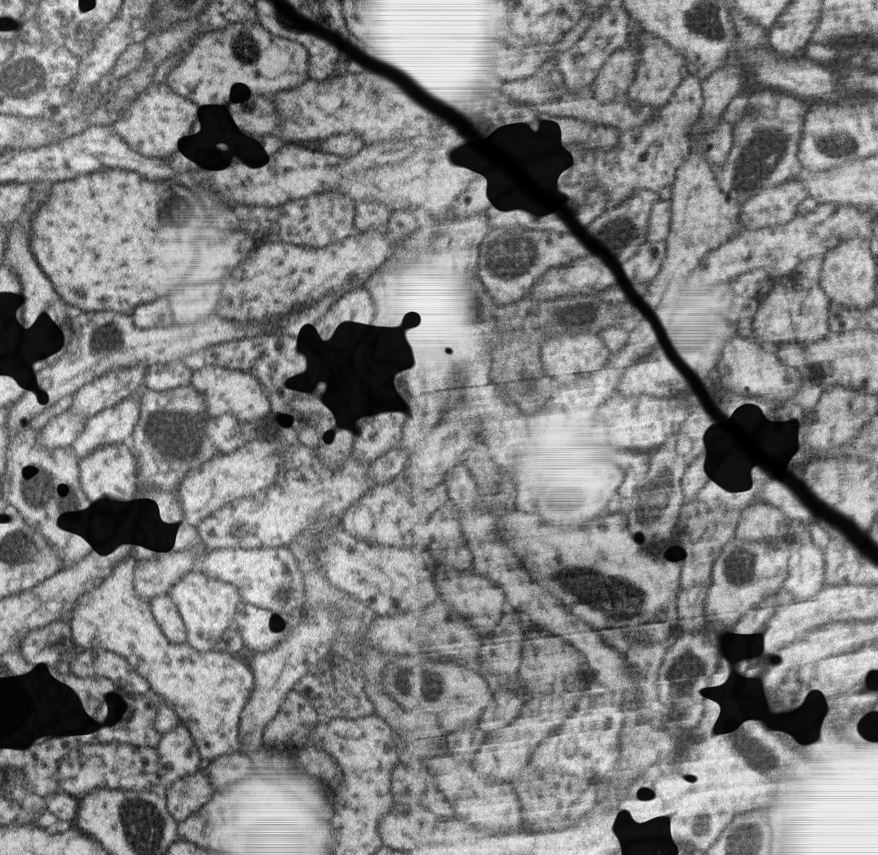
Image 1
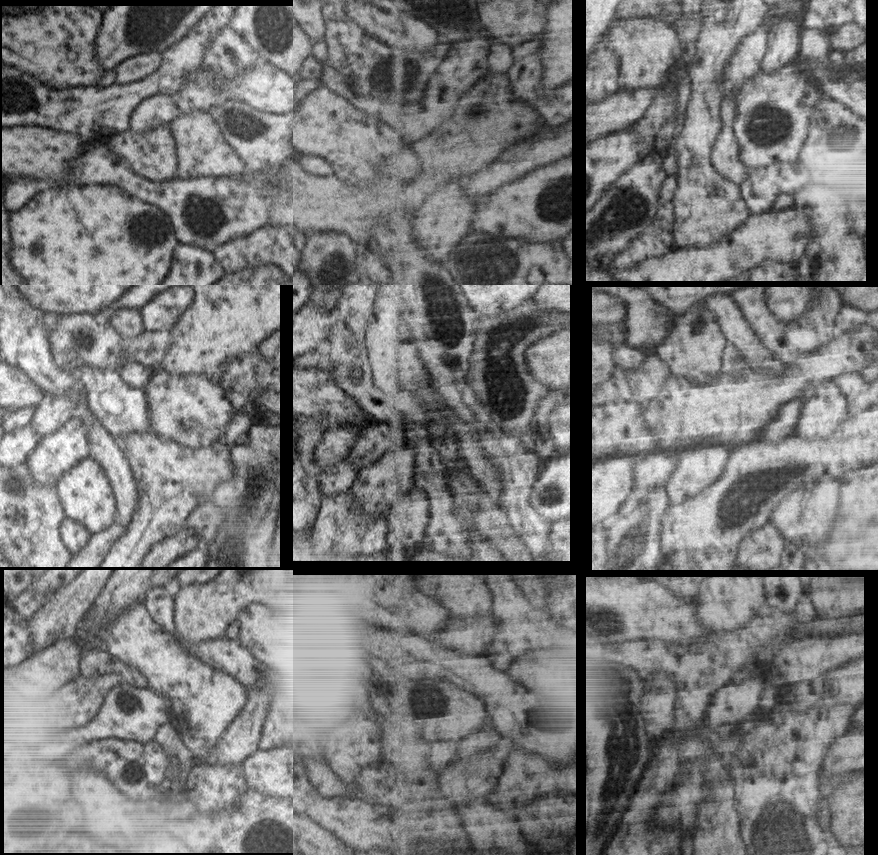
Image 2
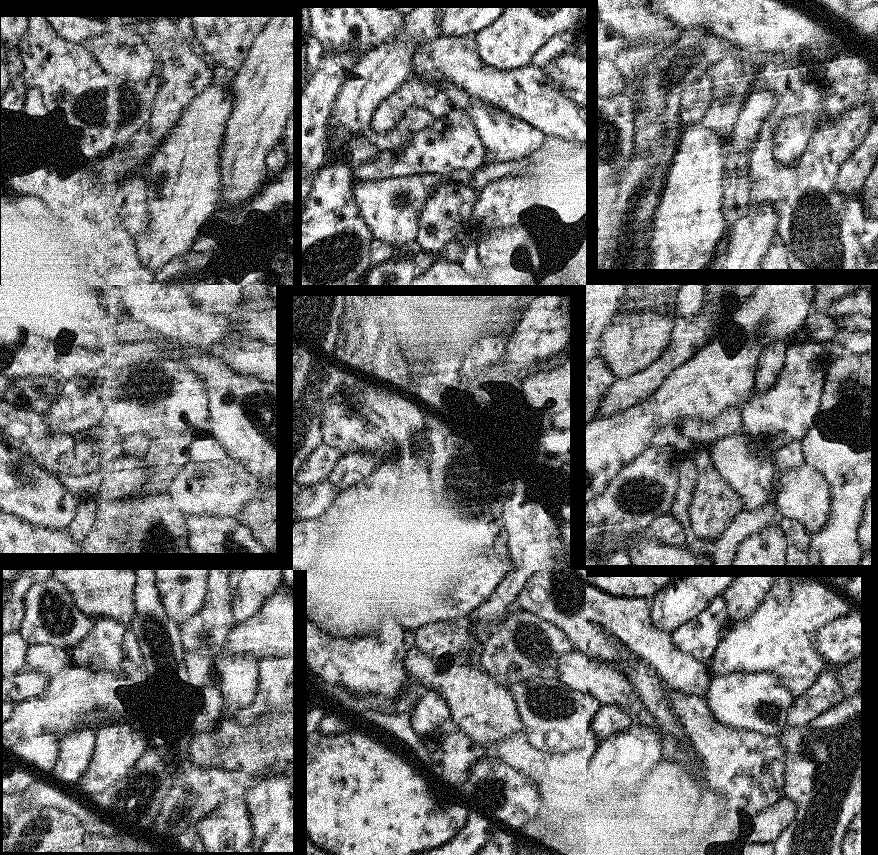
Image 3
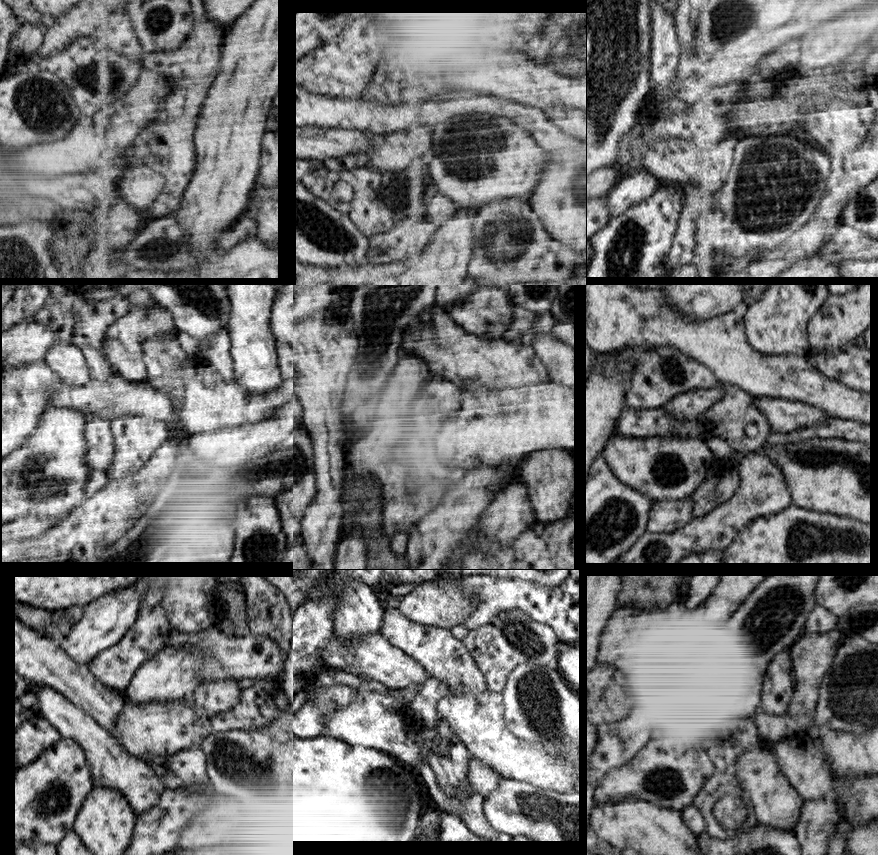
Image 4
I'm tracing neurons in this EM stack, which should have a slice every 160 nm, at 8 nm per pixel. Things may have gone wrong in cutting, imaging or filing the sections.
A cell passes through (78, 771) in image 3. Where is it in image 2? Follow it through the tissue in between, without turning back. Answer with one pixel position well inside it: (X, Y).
(657, 469)

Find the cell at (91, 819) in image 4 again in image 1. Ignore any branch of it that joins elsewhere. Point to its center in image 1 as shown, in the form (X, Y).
(108, 475)

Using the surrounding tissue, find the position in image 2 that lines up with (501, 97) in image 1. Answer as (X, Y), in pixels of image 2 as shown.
(502, 81)

